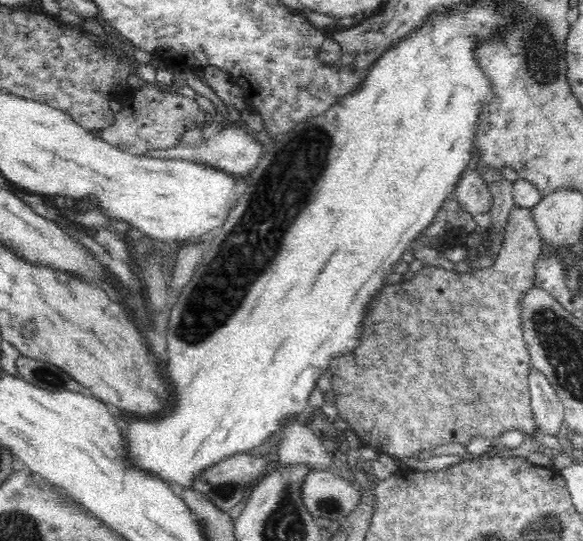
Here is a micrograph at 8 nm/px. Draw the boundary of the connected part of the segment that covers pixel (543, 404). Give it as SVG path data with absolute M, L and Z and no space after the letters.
M533 367L530 370L529 391L537 430L548 438L556 436L565 420L564 406L546 376Z

